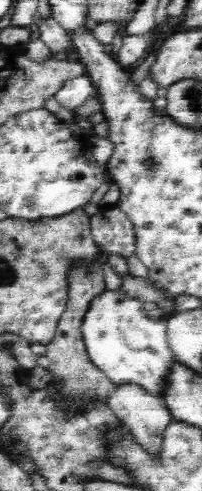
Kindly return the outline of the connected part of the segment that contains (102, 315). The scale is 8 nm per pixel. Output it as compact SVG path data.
M122 290L109 291L91 301L83 318L82 338L93 362L116 385L139 385L145 393L164 403L164 389L168 382L174 355L166 334L167 320L147 317L143 303L131 299Z

